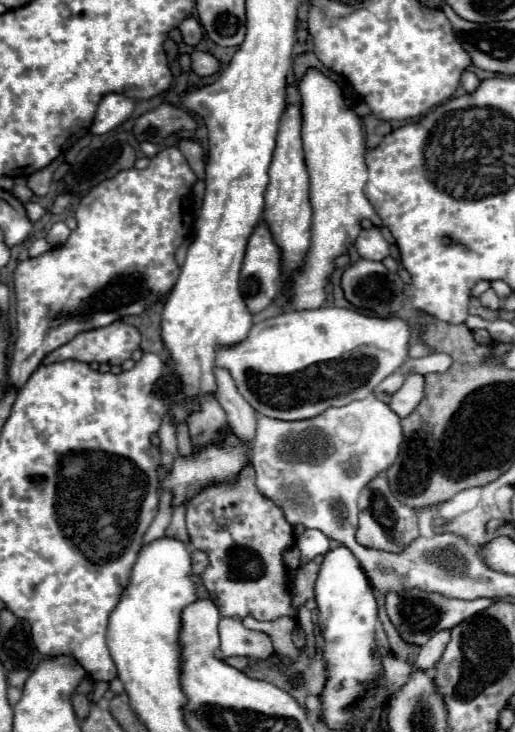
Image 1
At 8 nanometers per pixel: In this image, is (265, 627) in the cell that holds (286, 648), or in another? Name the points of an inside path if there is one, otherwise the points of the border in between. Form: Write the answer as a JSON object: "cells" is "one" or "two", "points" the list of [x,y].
{"cells":"one","points":[[283,642]]}

